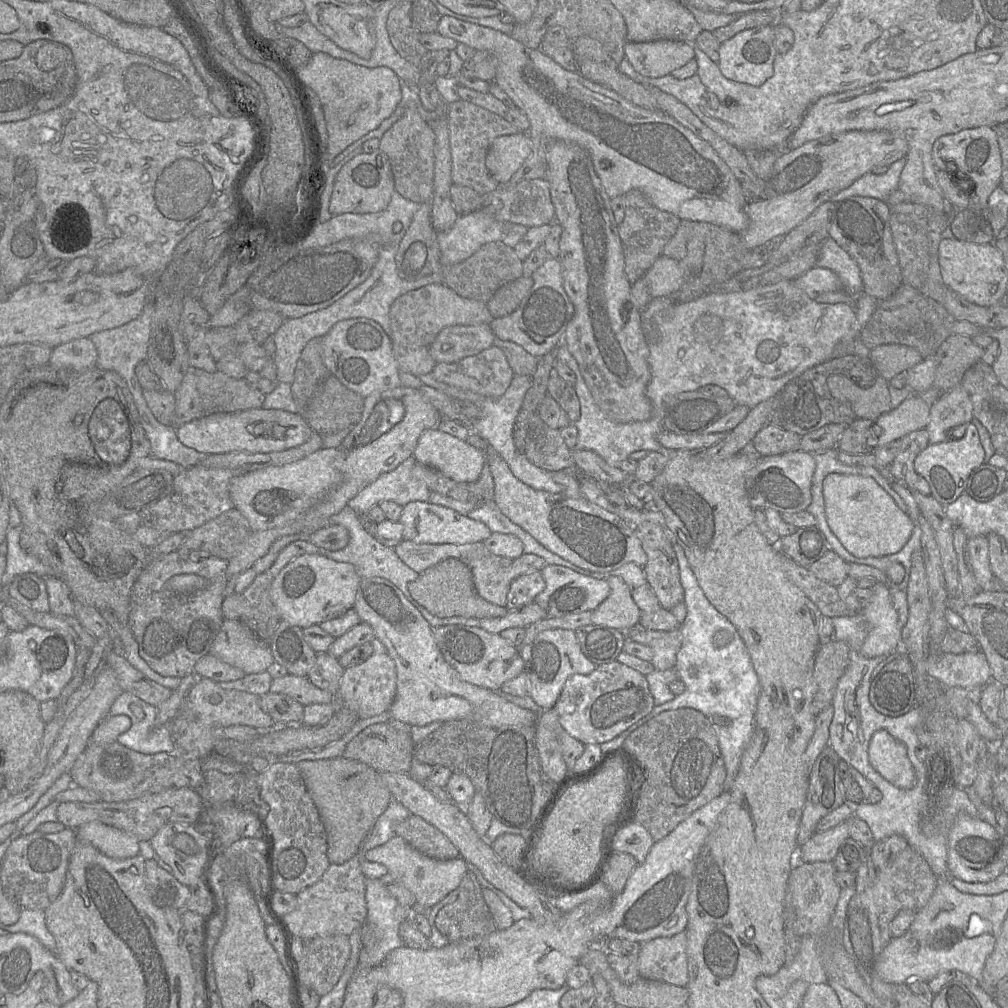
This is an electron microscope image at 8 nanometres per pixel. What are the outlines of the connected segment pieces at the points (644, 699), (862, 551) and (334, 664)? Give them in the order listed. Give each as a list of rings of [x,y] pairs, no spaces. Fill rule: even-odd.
[[[613,661],[598,665],[588,674],[574,674],[567,679],[553,707],[563,729],[583,744],[602,744],[627,730],[655,707],[646,677],[639,671]]]
[[[831,473],[823,481],[823,495],[826,519],[833,534],[855,557],[897,553],[912,534],[914,525],[907,513],[869,476]]]
[[[328,652],[317,653],[315,664],[307,678],[316,687],[333,694],[339,690],[344,669],[338,659]]]

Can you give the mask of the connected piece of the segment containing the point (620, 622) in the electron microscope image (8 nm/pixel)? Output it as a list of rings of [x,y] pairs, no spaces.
[[[616,575],[608,576],[611,593],[596,610],[591,622],[595,625],[629,631],[639,625],[641,610],[632,597],[632,589]]]

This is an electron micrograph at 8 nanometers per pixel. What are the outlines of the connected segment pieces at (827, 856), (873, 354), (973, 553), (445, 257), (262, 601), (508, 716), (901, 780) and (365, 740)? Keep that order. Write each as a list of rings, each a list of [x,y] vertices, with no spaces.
[[[847,821],[824,831],[815,832],[797,853],[797,861],[833,862],[841,844],[849,837],[849,824]]]
[[[881,344],[870,350],[869,359],[878,374],[887,381],[920,363],[924,358],[918,350],[907,345]]]
[[[976,536],[968,539],[967,551],[970,566],[981,591],[993,590],[993,574],[988,554],[987,536]]]
[[[476,211],[467,215],[458,216],[448,231],[436,232],[442,265],[451,266],[471,257],[483,245],[491,242],[502,242],[514,248],[526,234],[529,228],[509,222],[500,222],[489,211]]]
[[[295,540],[289,543],[278,554],[275,562],[264,572],[258,574],[250,586],[240,594],[226,596],[222,602],[223,618],[227,620],[237,620],[245,624],[263,642],[269,641],[275,632],[280,616],[270,599],[270,587],[277,574],[291,561],[304,554],[325,555],[325,549],[319,548],[307,540]]]
[[[381,577],[362,578],[354,609],[360,620],[372,627],[375,637],[384,644],[395,662],[396,695],[387,712],[392,718],[410,726],[459,719],[492,728],[536,726],[537,713],[509,702],[496,691],[464,681],[443,657],[431,625],[389,580]]]
[[[886,730],[876,731],[869,743],[869,762],[889,783],[900,789],[911,789],[916,783],[914,767],[904,743]]]
[[[376,723],[351,739],[342,757],[360,761],[377,772],[410,774],[414,750],[410,733]]]

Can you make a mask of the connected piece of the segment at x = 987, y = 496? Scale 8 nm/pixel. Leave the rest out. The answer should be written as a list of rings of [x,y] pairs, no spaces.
[[[983,463],[969,475],[965,491],[979,502],[987,502],[1001,493],[1007,469]]]

